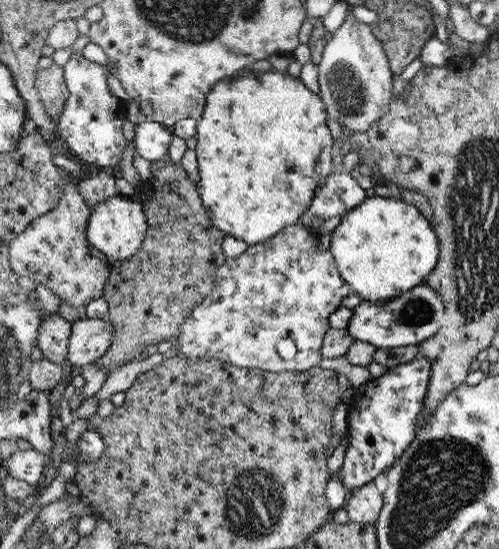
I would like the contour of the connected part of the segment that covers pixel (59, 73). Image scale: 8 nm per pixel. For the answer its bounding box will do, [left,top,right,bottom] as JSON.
[37,62,72,120]

